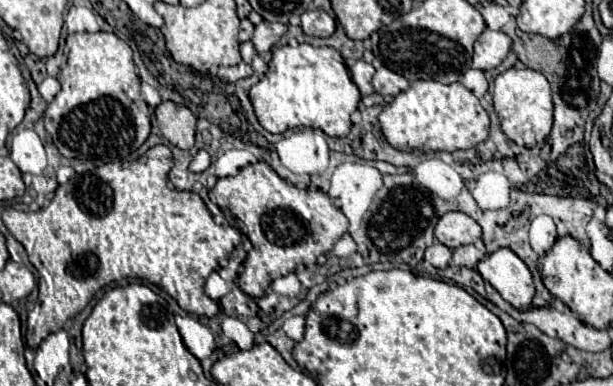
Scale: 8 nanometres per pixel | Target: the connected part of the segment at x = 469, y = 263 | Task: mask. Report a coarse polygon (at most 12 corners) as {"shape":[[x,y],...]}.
{"shape":[[473,244],[453,250],[453,264],[477,268],[485,252]]}

